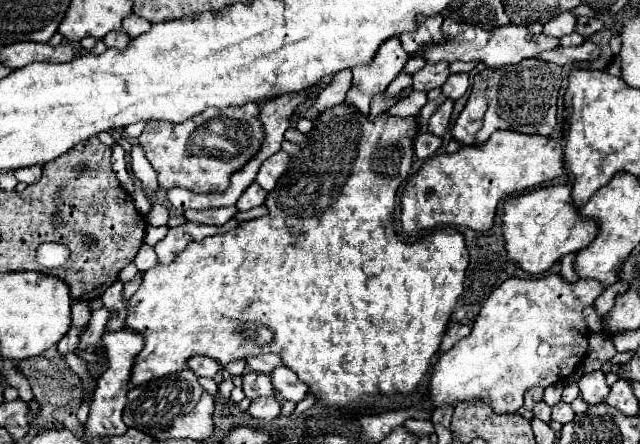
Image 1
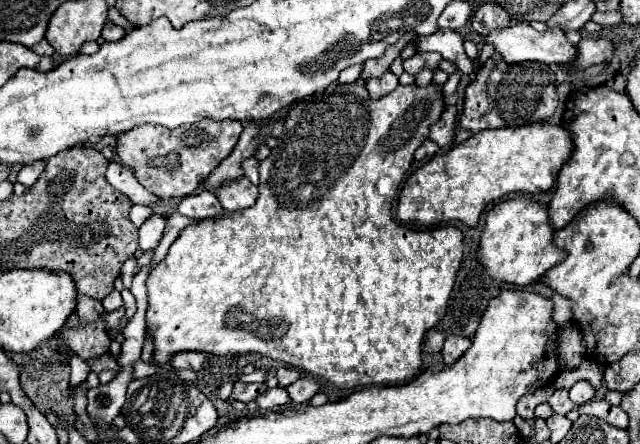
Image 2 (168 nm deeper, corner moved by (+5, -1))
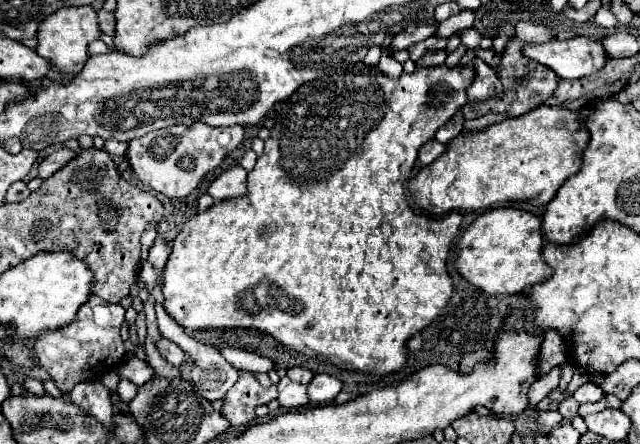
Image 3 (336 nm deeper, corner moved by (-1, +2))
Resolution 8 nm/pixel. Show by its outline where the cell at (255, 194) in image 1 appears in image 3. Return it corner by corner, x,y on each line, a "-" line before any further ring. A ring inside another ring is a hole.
240,165
224,171
218,179
214,179
210,183
208,193
214,197
216,203
248,195
248,189
246,189
246,171

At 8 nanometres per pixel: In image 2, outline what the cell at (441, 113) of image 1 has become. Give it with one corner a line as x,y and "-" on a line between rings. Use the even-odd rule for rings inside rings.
446,106
440,120
430,128
430,140
440,148
450,148
454,144
456,130
456,106

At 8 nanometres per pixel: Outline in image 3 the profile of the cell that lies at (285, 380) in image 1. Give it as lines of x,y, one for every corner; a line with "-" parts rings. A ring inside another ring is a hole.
314,375
314,379
308,383
308,399
312,405
330,403
340,393
340,387
342,383
336,377

